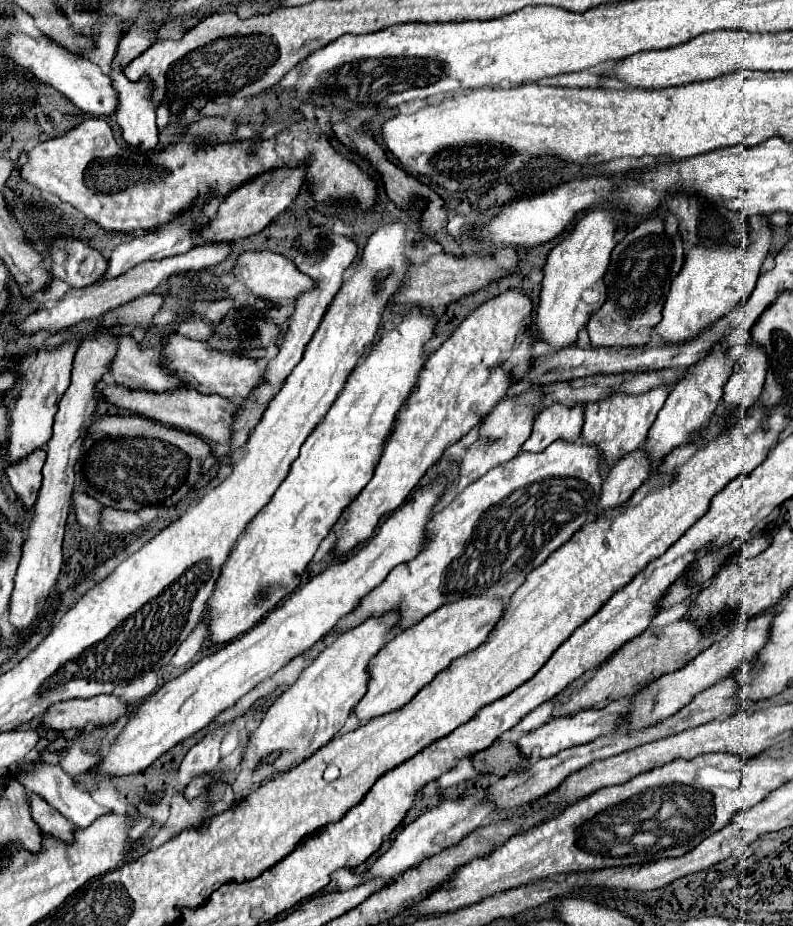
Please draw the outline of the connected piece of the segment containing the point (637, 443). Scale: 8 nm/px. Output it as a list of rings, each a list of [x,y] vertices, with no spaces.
[[[649,389],[649,393],[639,393],[639,395],[613,393],[613,397],[605,397],[605,401],[597,401],[597,405],[587,405],[581,437],[587,443],[599,445],[603,451],[603,465],[611,467],[613,461],[639,449],[645,443],[647,431],[653,425],[657,411],[663,407],[667,395],[669,395],[667,389]]]

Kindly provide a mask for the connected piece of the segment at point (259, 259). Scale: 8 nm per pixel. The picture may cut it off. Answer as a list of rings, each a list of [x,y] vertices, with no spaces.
[[[247,251],[247,253],[243,253],[239,257],[233,273],[257,297],[265,297],[275,305],[289,305],[301,293],[313,289],[313,279],[309,275],[301,273],[299,269],[295,269],[291,259],[287,259],[283,255],[277,255],[277,253],[271,253],[271,251]]]

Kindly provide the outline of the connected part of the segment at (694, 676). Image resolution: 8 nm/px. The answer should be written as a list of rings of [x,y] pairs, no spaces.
[[[769,609],[769,611],[763,611],[761,615],[755,615],[755,619],[751,617],[749,621],[737,623],[733,629],[723,633],[723,637],[719,639],[721,643],[715,641],[709,649],[699,653],[683,669],[673,671],[669,675],[663,675],[655,683],[645,687],[645,691],[641,691],[639,697],[635,697],[633,711],[631,711],[631,723],[627,725],[627,729],[641,729],[641,727],[647,727],[647,725],[653,725],[653,723],[657,723],[661,719],[671,717],[681,707],[685,707],[697,693],[701,693],[703,689],[707,689],[707,687],[715,685],[717,681],[725,679],[733,669],[751,663],[757,657],[757,653],[769,641],[771,621],[775,619],[775,613],[777,613],[775,609]]]

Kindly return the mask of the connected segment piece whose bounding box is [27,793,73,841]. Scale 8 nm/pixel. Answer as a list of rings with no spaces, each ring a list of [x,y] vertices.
[[[29,793],[29,807],[31,807],[31,817],[33,821],[49,835],[59,837],[63,841],[71,841],[71,831],[73,823],[67,821],[57,809],[53,809],[43,797],[37,793]]]

